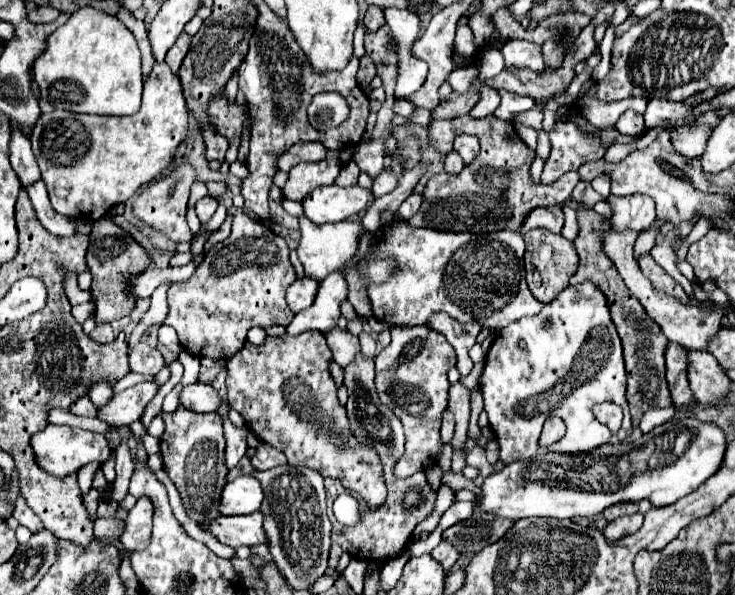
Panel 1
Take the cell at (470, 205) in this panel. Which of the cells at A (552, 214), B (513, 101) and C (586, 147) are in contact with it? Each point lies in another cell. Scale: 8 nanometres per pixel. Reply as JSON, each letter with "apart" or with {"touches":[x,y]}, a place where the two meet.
{"A":{"touches":[534,208]},"B":{"touches":[503,119]},"C":{"touches":[559,177]}}

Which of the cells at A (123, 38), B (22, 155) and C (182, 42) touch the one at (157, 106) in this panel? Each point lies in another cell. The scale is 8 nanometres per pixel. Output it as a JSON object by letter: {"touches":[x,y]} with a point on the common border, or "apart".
{"A":{"touches":[104,114]},"B":{"touches":[34,157]},"C":{"touches":[169,67]}}

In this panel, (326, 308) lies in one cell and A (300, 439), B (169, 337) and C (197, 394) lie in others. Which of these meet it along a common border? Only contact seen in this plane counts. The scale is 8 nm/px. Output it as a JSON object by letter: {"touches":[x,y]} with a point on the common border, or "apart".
{"A":{"touches":[304,331]},"B":"apart","C":"apart"}

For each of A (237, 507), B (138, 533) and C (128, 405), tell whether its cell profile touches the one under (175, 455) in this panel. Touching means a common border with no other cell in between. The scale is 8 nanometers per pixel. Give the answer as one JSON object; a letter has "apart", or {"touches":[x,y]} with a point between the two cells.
{"A":{"touches":[220,497]},"B":"apart","C":"apart"}

